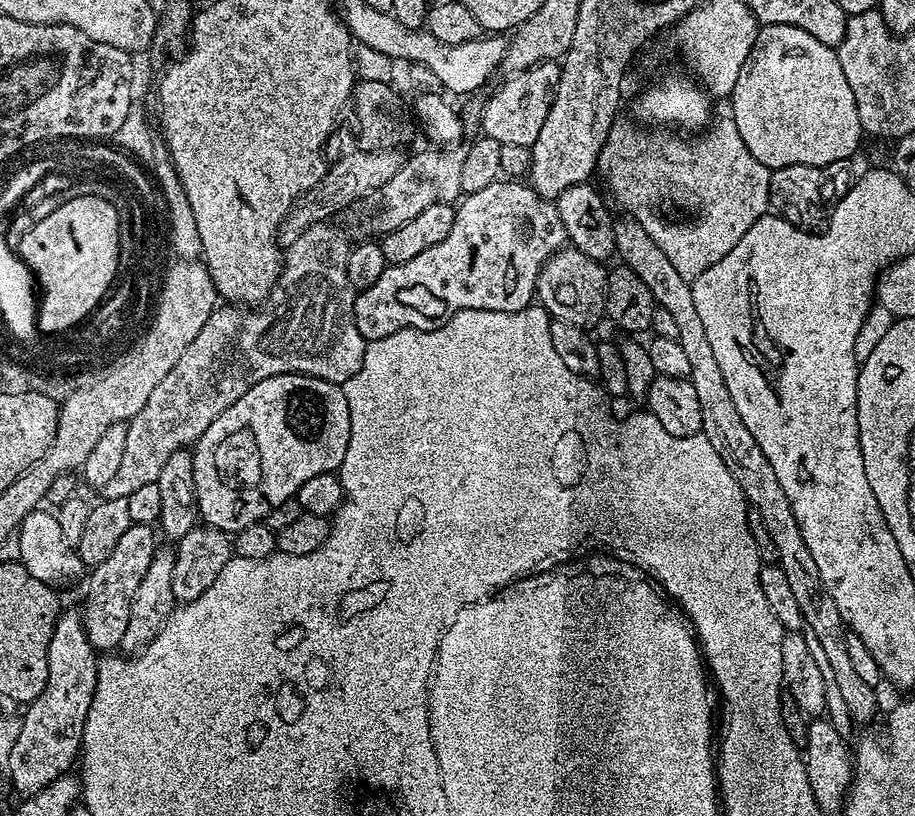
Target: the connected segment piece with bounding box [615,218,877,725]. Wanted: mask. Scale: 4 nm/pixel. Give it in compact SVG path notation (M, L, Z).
M625 219L625 224L617 223L616 252L621 256L623 263L650 290L655 307L666 310L670 318L678 326L678 338L676 339L686 353L686 359L690 361L690 374L686 377L694 386L698 394L698 403L702 409L702 422L704 423L702 434L714 446L718 458L726 462L726 470L734 482L742 490L748 507L760 519L764 527L763 535L773 543L775 563L779 564L782 574L790 585L790 591L798 601L798 610L802 610L802 618L805 627L813 631L823 645L827 653L827 659L834 670L834 682L838 682L838 691L846 701L846 710L852 716L857 725L864 724L876 716L876 691L873 685L862 682L850 663L850 653L846 650L846 638L850 635L842 614L838 614L838 605L830 594L830 590L822 582L822 574L818 574L818 565L810 550L806 550L806 542L802 542L802 530L794 518L794 510L790 506L790 498L786 498L786 490L778 482L778 474L774 474L774 466L766 462L766 454L762 454L762 446L754 442L754 434L746 430L746 422L742 422L742 414L738 414L734 407L734 398L730 398L730 389L726 386L726 378L722 378L722 369L714 358L714 349L706 339L706 326L702 326L702 318L698 318L698 310L694 310L694 298L692 297L692 285L684 280L666 254L653 243L644 228L636 225L633 219Z

